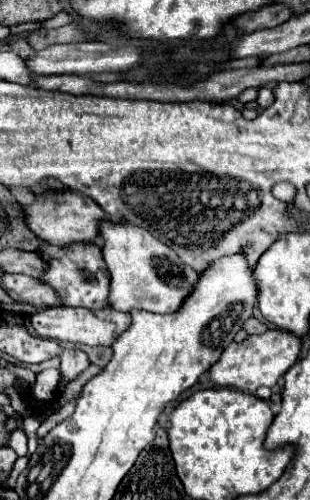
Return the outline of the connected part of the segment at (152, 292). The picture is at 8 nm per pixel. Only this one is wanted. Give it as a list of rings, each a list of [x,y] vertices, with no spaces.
[[[106,217],[100,221],[100,237],[102,257],[110,273],[110,309],[144,309],[152,313],[170,313],[176,311],[182,305],[184,297],[192,291],[198,279],[198,271],[182,263],[182,259],[170,247],[154,239],[154,235],[142,227],[136,227],[126,219],[112,221]]]

